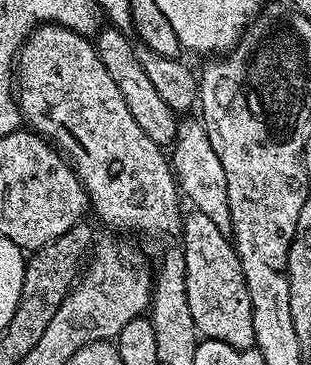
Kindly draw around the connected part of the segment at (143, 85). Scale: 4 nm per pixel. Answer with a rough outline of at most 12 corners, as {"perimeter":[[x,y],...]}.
{"perimeter":[[106,26],[96,47],[140,130],[173,145],[179,117],[136,58],[131,37]]}

